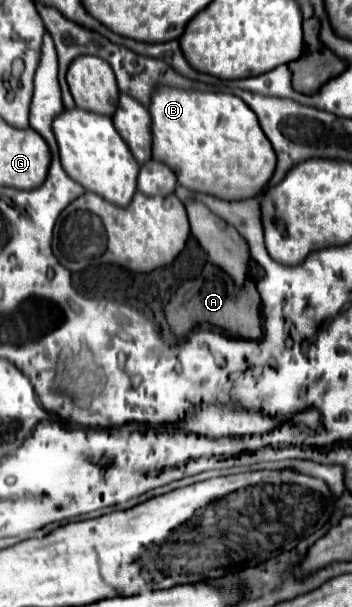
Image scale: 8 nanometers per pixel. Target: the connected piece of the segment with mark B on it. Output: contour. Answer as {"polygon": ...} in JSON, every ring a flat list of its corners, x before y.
{"polygon":[[158,88,150,104,152,116,152,158,166,164,178,178,178,184,186,190,210,194,220,200,246,200,256,198,268,184,276,170,276,154,270,140,264,136,256,114,234,94,222,92,198,92,198,90,176,90]]}

